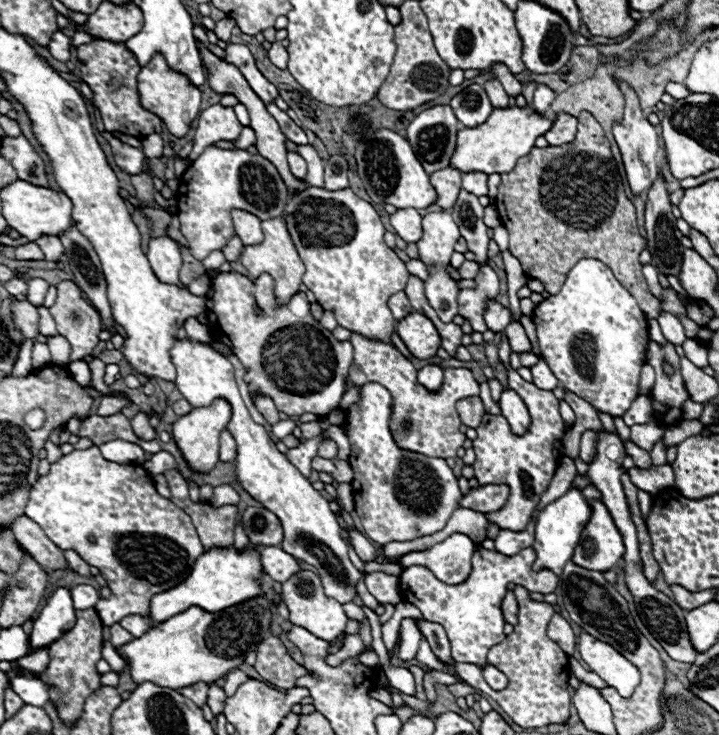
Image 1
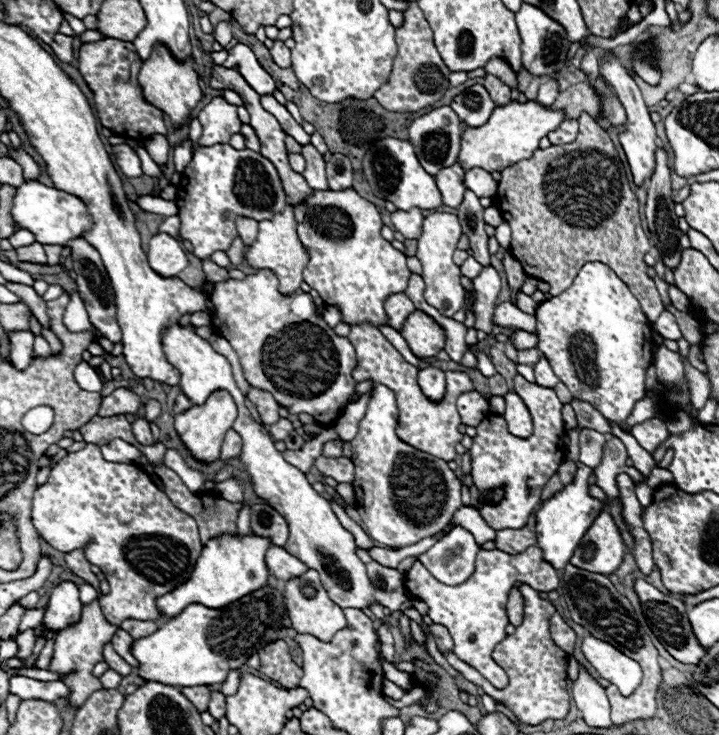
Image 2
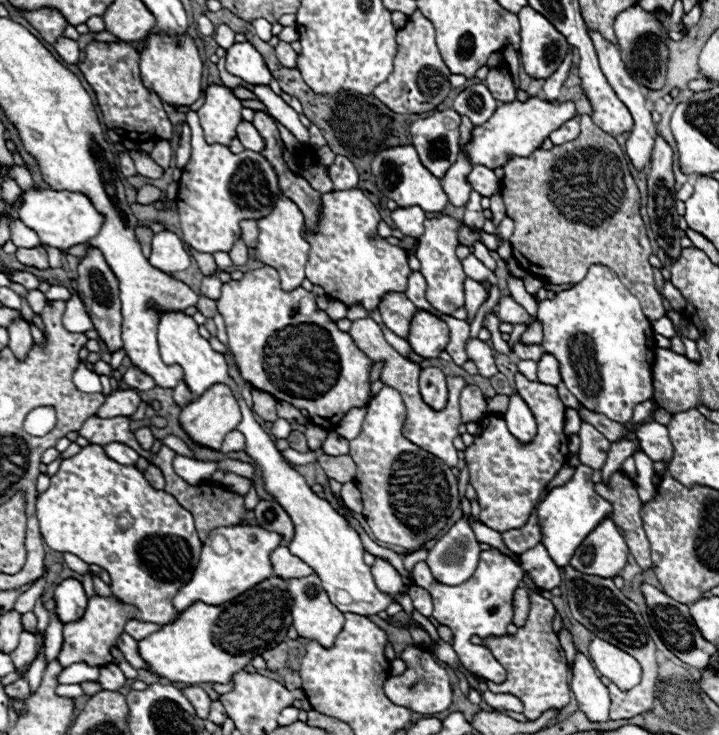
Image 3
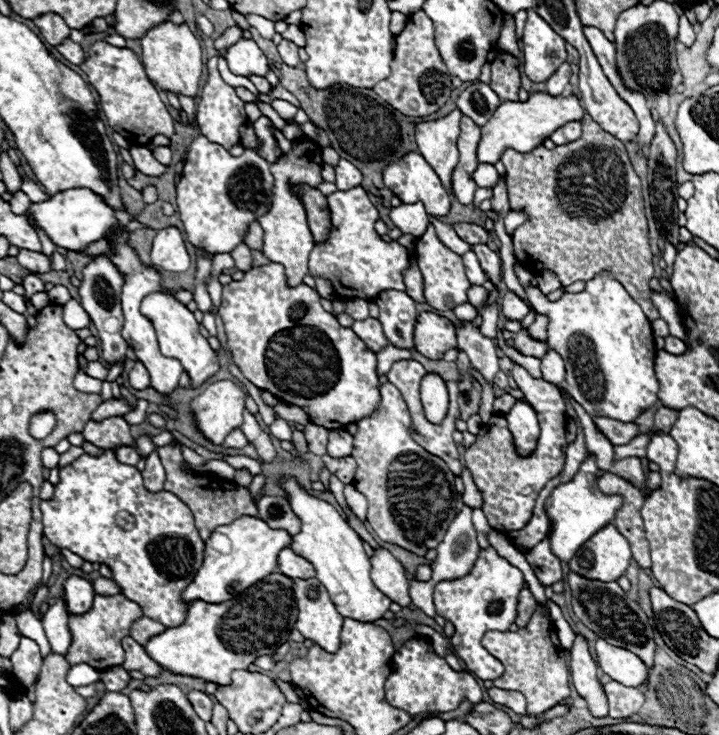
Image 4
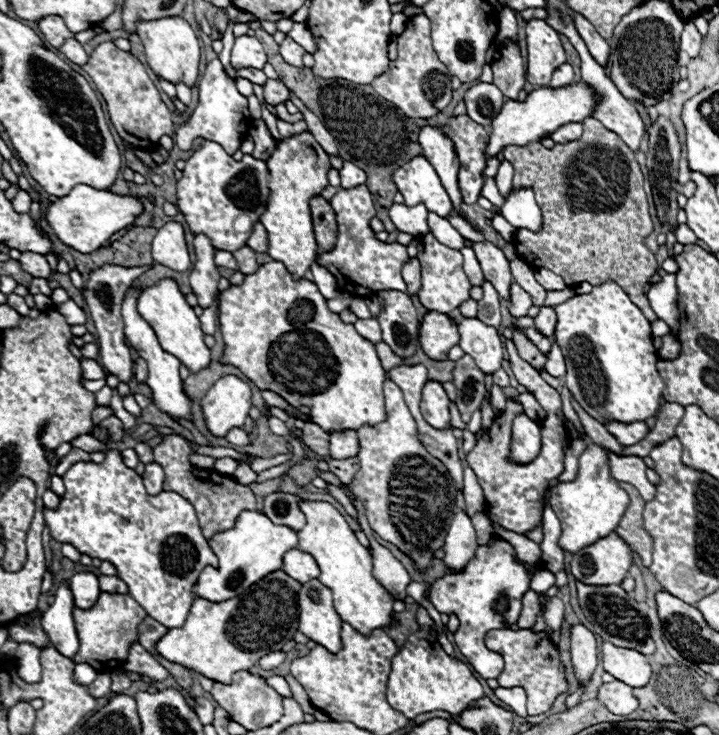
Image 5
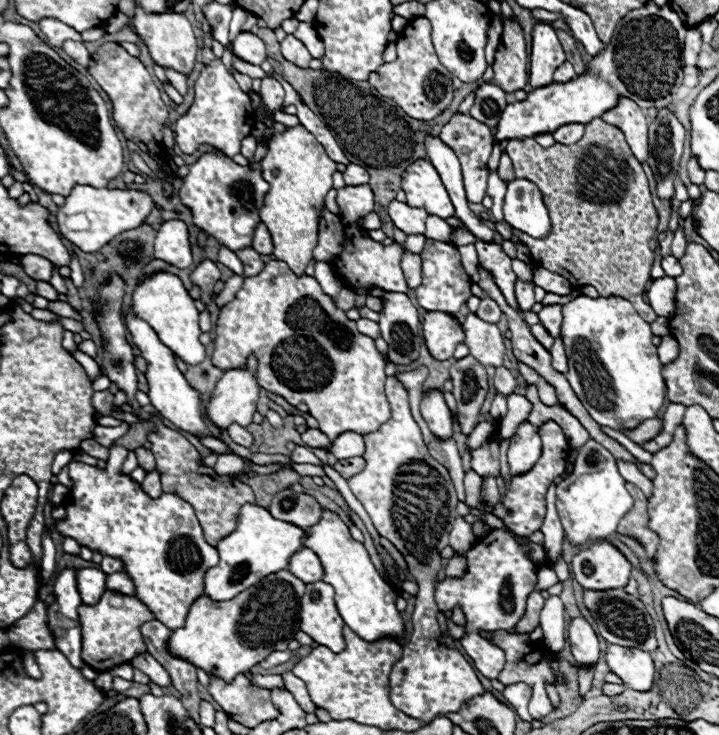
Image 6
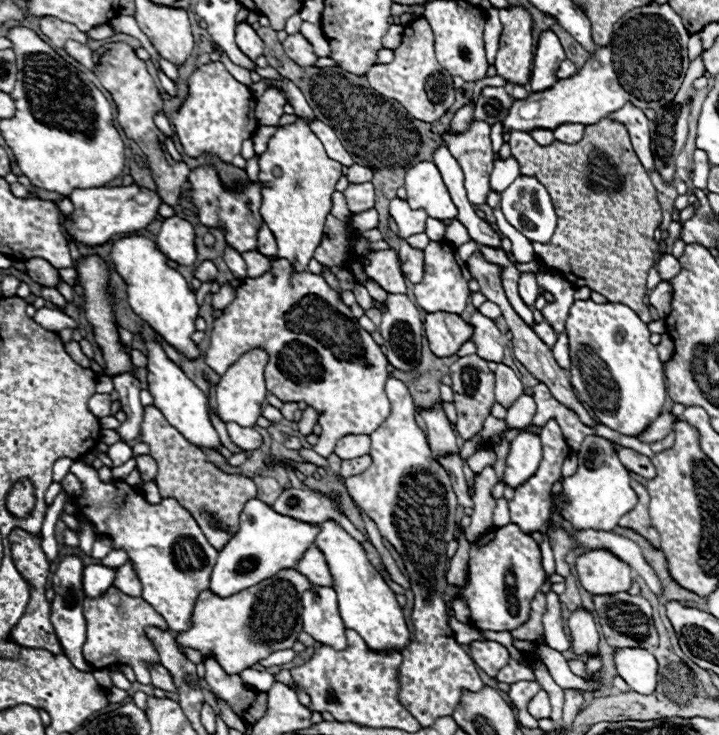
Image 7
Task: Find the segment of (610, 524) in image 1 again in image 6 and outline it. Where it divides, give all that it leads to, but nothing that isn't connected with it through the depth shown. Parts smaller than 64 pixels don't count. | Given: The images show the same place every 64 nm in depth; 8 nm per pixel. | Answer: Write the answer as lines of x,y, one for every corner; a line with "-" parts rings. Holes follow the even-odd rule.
598,542
576,554
570,570
586,590
612,590
628,584
632,564
610,542

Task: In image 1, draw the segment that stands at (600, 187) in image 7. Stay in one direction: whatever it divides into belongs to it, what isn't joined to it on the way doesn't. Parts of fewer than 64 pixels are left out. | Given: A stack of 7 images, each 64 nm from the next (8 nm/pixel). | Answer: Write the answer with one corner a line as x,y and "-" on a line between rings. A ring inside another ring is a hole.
588,112
580,114
576,140
564,146
548,146
548,148
532,148
528,158
520,158
514,170
502,176
498,186
498,196
494,198
502,224
510,234
510,254
516,256
522,264
522,270
528,278
536,278
546,286
548,294
558,294
568,272
582,258
596,258
604,262
616,278
620,278
622,286
636,298
638,306
644,310
646,318
658,318
662,312
660,300
650,292
648,282
642,274
640,252
646,250
646,238
638,232
636,208
632,200
626,196
626,184
618,174
616,162
612,158
610,142
596,122
596,118

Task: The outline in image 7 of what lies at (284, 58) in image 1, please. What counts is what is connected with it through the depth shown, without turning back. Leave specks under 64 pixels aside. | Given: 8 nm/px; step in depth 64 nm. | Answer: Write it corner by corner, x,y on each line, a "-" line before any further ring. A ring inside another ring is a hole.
300,32
290,34
290,36
282,42
282,46
284,46
288,58
292,58
298,66
314,66
316,60
318,60
318,56
314,54
312,44
310,44

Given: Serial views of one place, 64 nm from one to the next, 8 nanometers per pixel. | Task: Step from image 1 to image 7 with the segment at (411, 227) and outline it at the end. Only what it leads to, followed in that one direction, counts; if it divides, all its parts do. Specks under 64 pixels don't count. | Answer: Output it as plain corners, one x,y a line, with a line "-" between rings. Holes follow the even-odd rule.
394,198
394,200
390,200
390,214
396,214
398,236
400,236
400,238
406,240
406,238
410,238
410,236
414,236
414,234
424,232
424,224
426,224
428,214
426,214
422,208
412,210
406,200

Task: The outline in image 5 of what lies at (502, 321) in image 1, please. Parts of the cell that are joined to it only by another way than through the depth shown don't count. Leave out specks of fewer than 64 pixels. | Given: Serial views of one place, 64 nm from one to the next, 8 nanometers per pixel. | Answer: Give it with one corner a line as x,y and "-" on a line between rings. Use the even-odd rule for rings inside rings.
516,282
512,284
512,302
510,302
510,314
514,318
520,318
520,316
526,316
528,314
528,308
532,306
532,298
530,294
518,286

